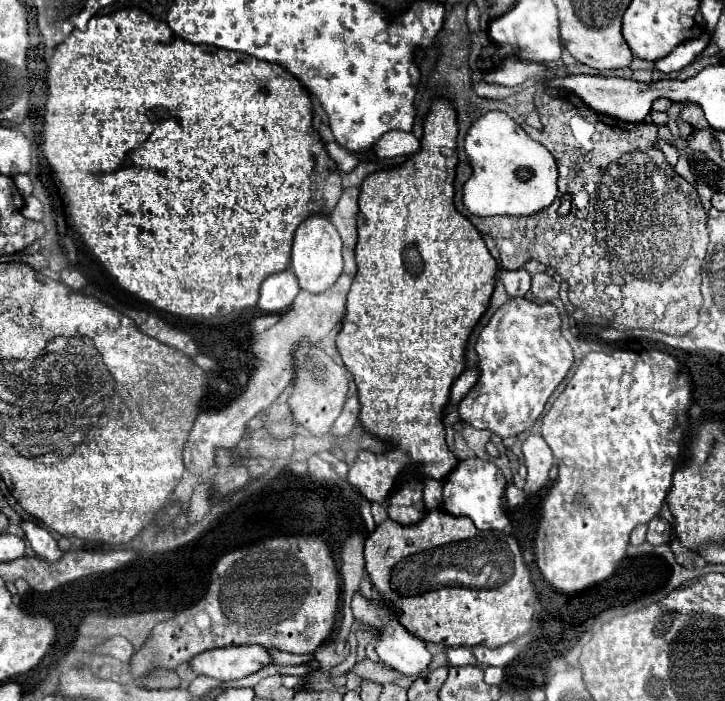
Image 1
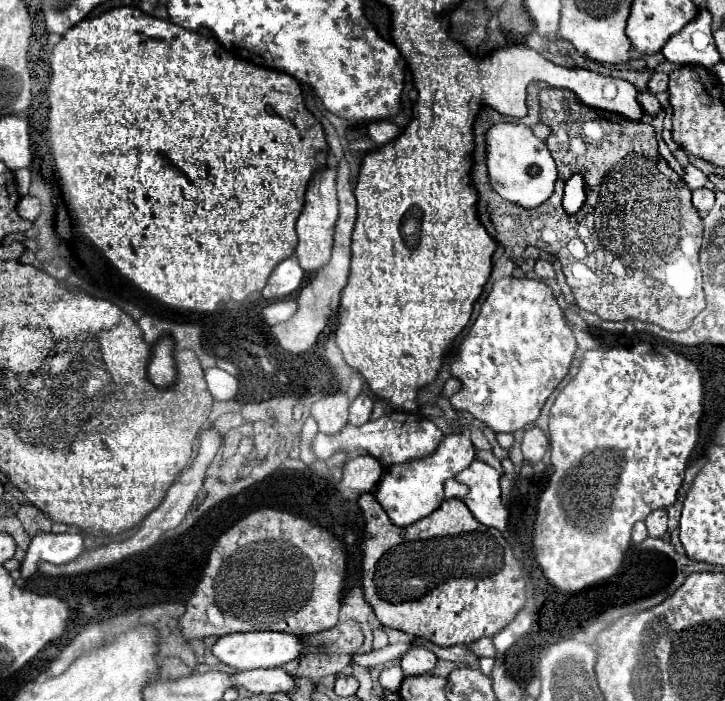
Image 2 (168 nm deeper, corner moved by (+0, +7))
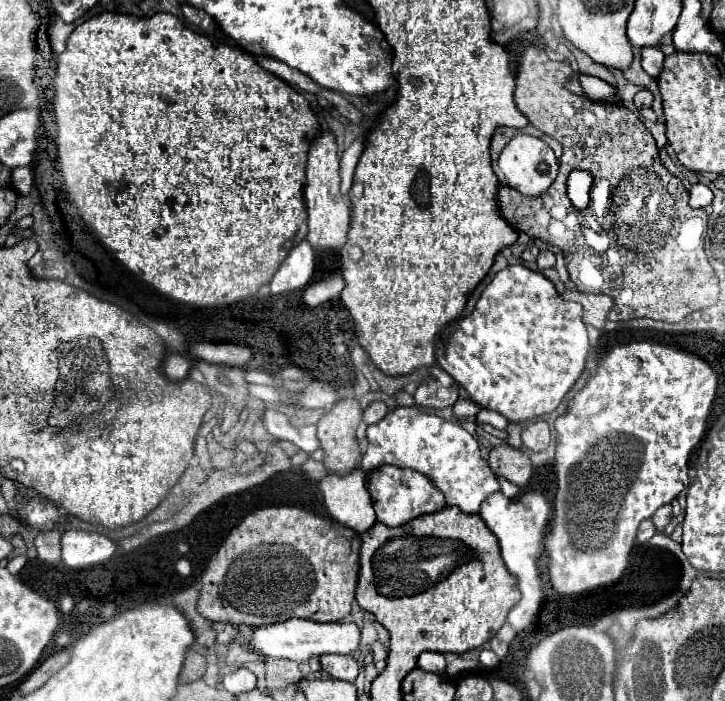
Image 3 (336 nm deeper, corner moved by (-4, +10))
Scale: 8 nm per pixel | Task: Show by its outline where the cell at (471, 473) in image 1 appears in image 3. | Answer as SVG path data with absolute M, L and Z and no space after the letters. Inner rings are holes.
M542 489L526 491L516 499L508 499L502 493L494 493L492 497L488 497L488 501L484 501L480 517L484 519L486 527L498 537L502 559L508 571L518 579L518 589L522 593L522 599L510 609L508 621L516 631L524 631L536 623L544 601L542 581L538 573L538 559L544 553L544 537L552 519L552 505Z

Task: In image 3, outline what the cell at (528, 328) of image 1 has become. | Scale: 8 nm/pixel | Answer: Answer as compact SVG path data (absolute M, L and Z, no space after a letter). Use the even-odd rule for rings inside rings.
M520 263L508 265L484 287L468 317L450 321L434 339L438 365L466 389L480 407L502 413L512 423L552 413L584 371L588 355L588 333L582 323L582 305L564 301L552 281Z

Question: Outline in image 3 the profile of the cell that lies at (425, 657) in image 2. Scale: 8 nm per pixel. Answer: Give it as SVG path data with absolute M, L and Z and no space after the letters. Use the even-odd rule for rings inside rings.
M426 651L418 659L418 667L428 671L428 673L444 673L446 659L444 659L444 655L440 655L436 651Z

